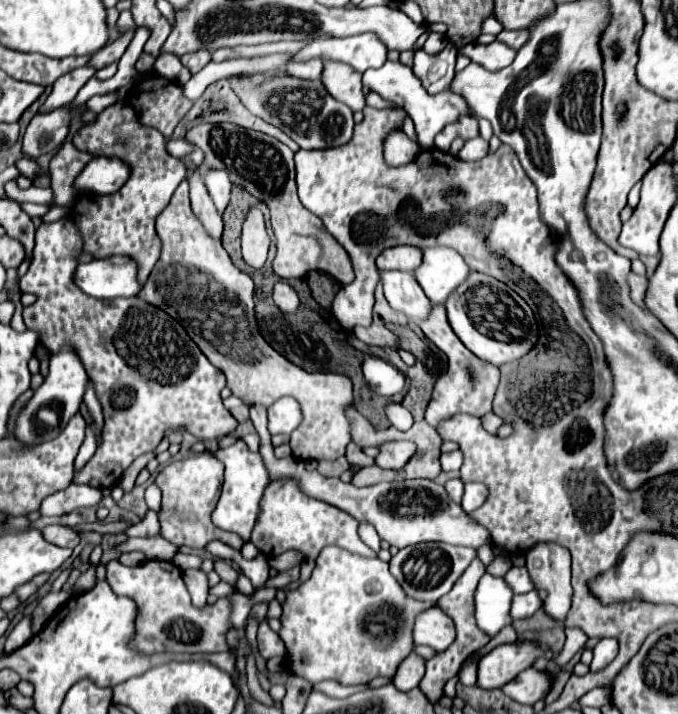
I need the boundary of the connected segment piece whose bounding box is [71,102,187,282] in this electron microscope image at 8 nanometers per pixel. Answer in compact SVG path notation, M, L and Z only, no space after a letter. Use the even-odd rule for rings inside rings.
M125 102L113 104L97 114L95 122L85 124L75 134L73 144L79 150L99 156L117 156L131 164L131 178L119 192L109 196L81 194L71 210L71 218L81 228L85 252L93 254L95 258L129 254L137 264L141 264L143 282L161 254L161 240L155 232L155 218L169 204L175 188L185 178L185 164L165 152L165 136L159 130L141 124L135 110Z

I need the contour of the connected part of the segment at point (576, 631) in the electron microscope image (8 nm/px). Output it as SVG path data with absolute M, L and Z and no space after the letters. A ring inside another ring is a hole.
M565 628L565 634L567 634L567 642L561 654L555 658L557 666L565 666L575 656L575 652L579 652L587 642L587 634L581 628Z

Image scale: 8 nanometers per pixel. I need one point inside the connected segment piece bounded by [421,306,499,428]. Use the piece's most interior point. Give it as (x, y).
(468, 386)

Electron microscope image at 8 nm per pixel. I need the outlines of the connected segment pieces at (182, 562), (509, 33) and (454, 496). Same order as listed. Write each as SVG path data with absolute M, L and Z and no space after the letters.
M177 554L175 564L177 564L181 570L199 568L199 566L201 566L201 558L199 558L199 556L189 556L189 554Z
M521 28L521 30L503 30L497 36L497 40L501 40L503 44L507 44L507 46L511 46L515 50L521 48L521 42L525 42L525 38L527 38L527 30L525 28Z
M453 478L445 484L445 490L449 492L449 498L455 502L455 504L461 504L461 496L463 496L463 482L459 478Z

